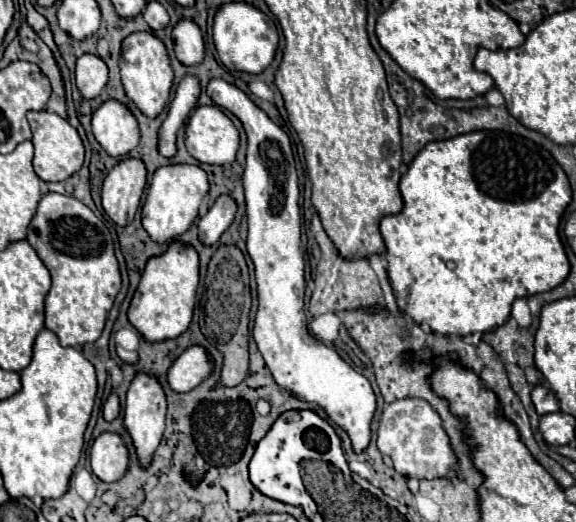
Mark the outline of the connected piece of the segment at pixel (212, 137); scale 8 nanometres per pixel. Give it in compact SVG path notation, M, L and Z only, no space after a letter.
M195 107L185 127L185 145L199 163L233 163L239 149L239 131L219 107Z

